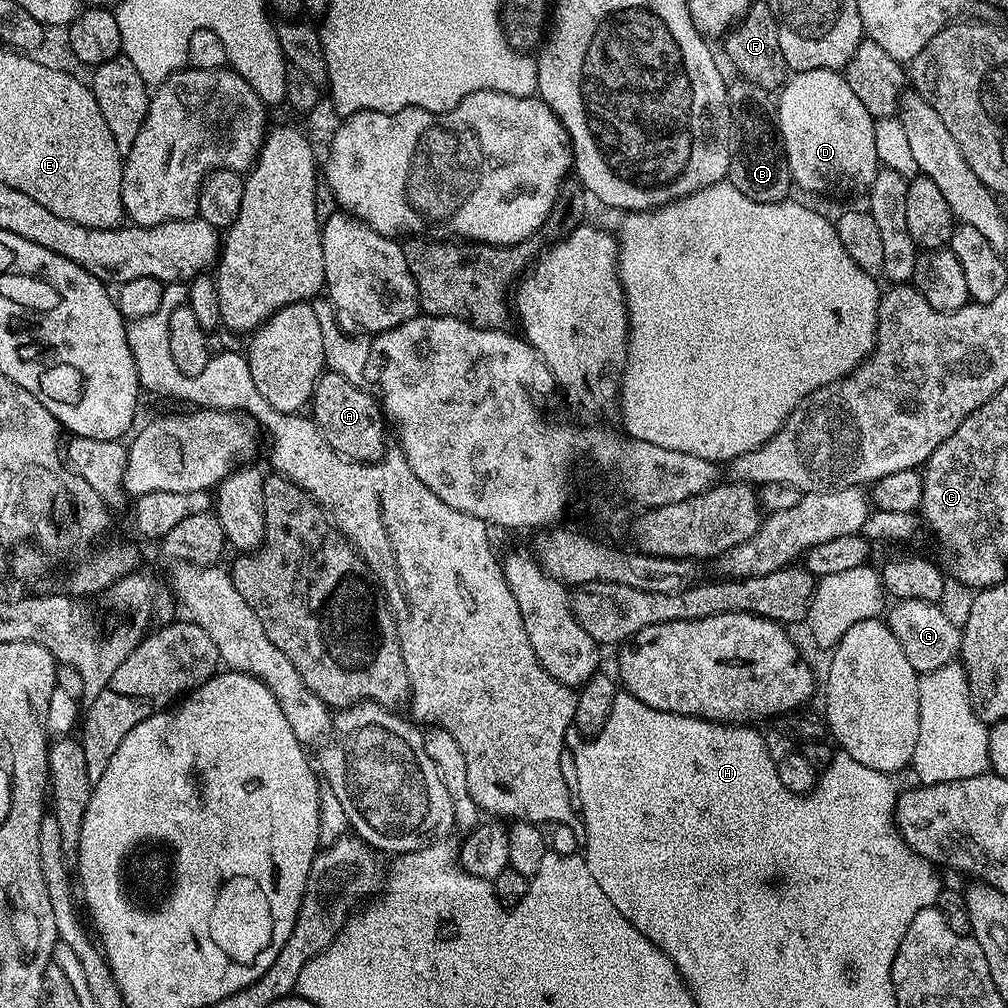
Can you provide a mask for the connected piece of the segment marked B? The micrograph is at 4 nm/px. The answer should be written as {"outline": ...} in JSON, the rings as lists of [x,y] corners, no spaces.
{"outline":[[[736,78],[728,84],[732,131],[738,135],[732,146],[727,179],[735,188],[742,190],[748,200],[776,206],[789,199],[791,192],[788,191],[793,191],[794,185],[788,159],[784,157],[783,147],[774,135],[774,108],[771,103],[768,105],[768,96],[769,89],[743,78]]]}

